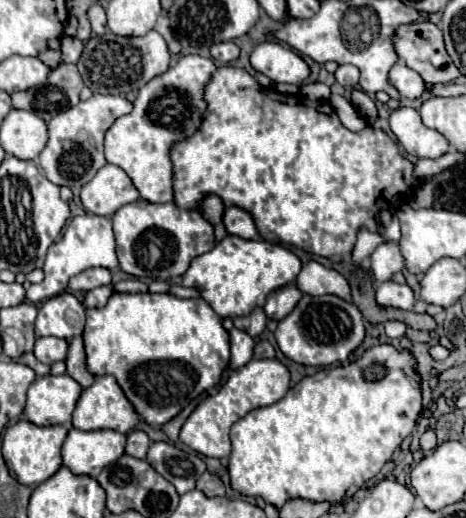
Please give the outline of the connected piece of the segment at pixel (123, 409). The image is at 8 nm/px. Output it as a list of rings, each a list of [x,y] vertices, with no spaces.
[[[113,375],[97,377],[95,383],[83,389],[73,411],[73,427],[81,431],[113,429],[129,433],[139,423],[139,415],[123,395]]]

